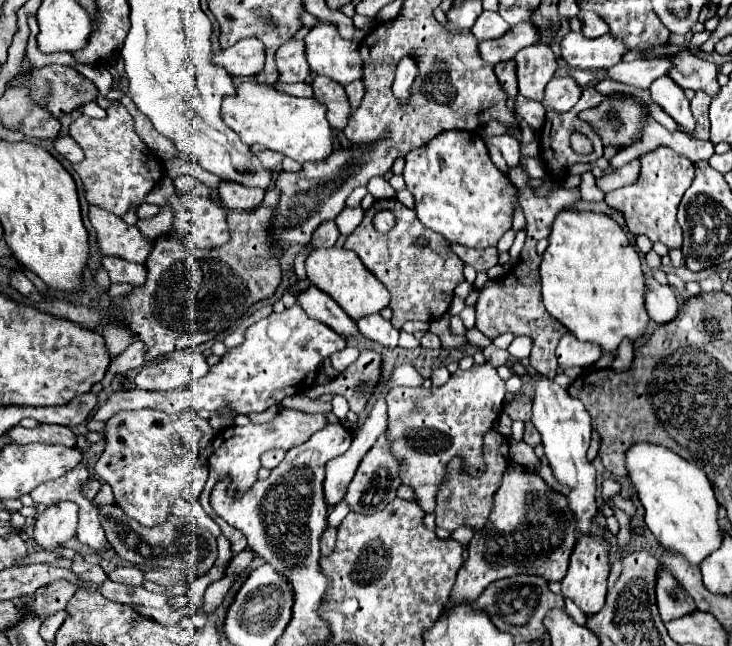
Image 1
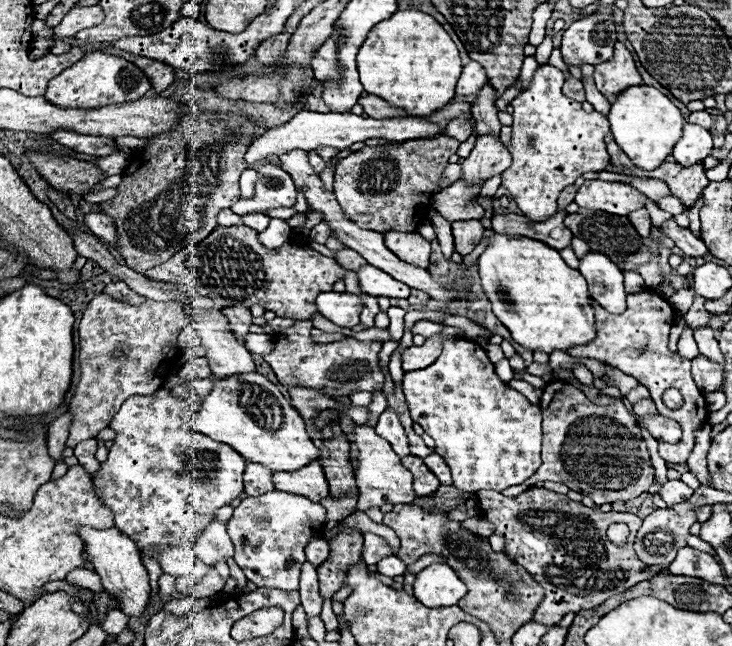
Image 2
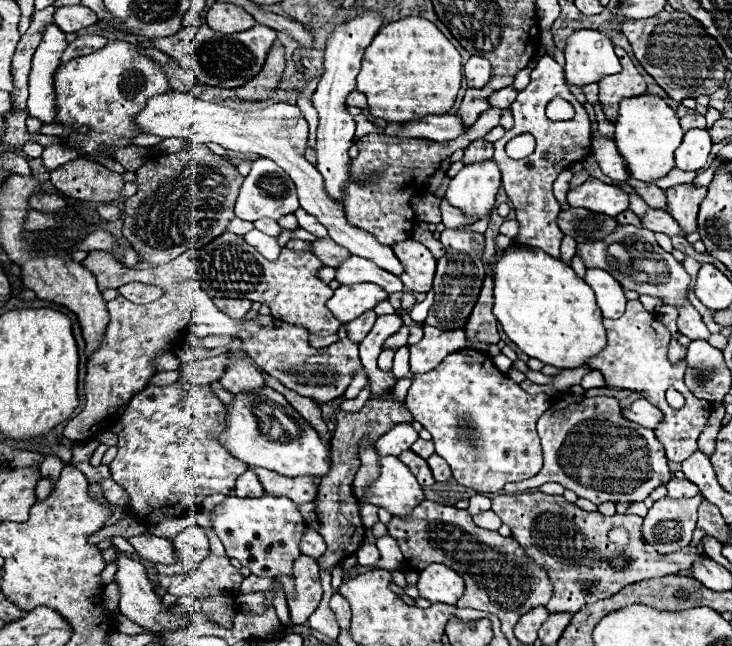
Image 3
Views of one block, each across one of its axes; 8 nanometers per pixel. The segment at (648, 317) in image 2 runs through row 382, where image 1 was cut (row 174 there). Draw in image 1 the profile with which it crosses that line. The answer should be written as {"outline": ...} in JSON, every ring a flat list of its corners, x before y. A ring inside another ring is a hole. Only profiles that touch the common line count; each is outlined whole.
{"outline":[[660,146,640,156,640,162,642,162,642,170,638,180,630,186,608,192,606,204,616,208,624,216,624,222,632,236,644,234,652,242,662,242,668,248,680,248,682,228,676,220,676,208,694,180,694,164,686,156,680,156,666,146]]}

